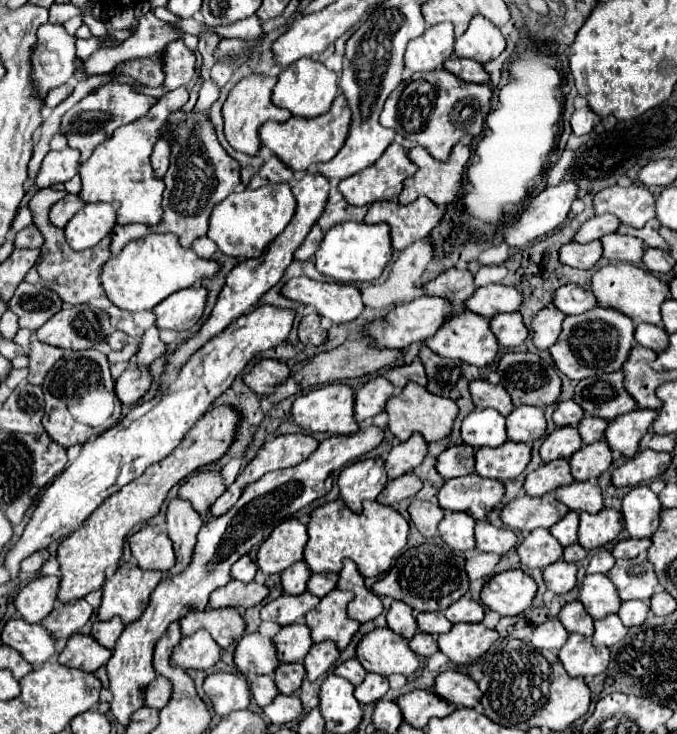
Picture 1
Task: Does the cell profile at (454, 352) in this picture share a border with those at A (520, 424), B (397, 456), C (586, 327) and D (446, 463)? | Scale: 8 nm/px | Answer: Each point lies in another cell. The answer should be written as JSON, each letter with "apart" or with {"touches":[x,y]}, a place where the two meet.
{"A":"apart","B":"apart","C":"apart","D":"apart"}

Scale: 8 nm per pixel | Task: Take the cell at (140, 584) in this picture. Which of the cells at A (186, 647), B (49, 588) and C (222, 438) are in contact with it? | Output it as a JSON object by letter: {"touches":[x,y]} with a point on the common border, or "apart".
{"A":"apart","B":"apart","C":{"touches":[107,574]}}

